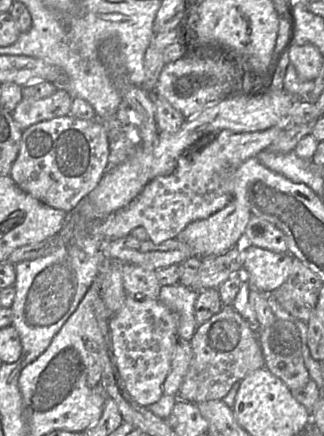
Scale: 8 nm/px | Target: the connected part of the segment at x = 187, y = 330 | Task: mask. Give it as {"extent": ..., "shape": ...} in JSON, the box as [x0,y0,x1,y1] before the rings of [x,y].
{"extent":[158,285,199,341],"shape":[[[161,285],[158,300],[179,318],[178,337],[190,341],[199,326],[194,318],[198,292],[182,285]]]}

